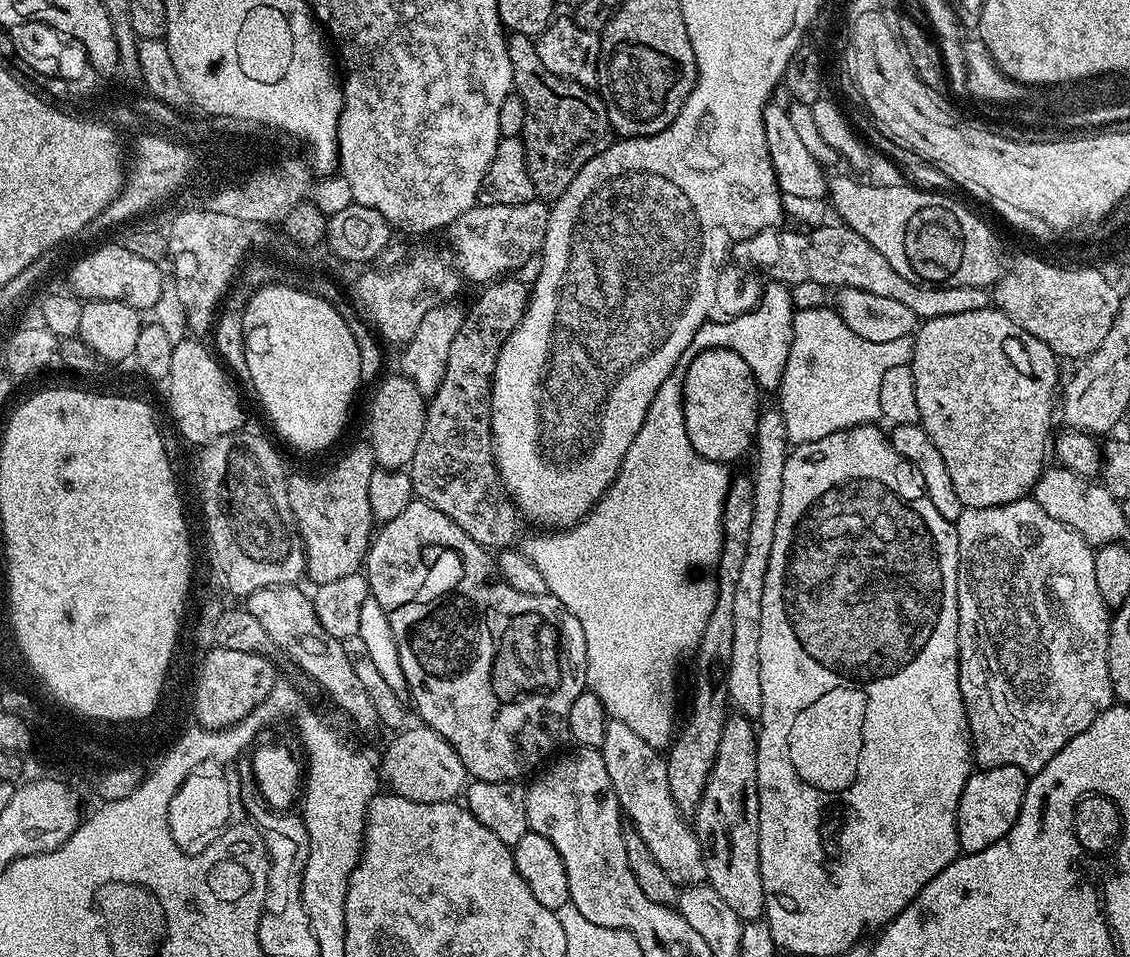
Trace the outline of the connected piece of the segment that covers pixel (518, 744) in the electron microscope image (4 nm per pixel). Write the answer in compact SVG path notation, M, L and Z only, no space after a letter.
M413 498L410 506L406 506L406 510L402 510L402 514L398 514L398 518L390 518L383 521L379 525L378 531L372 537L372 543L368 546L368 555L366 557L366 575L368 577L368 591L371 599L378 602L378 606L382 606L382 610L386 610L386 614L390 618L390 630L394 630L394 642L398 642L398 658L402 662L402 674L406 674L406 682L408 683L408 696L410 704L416 707L416 712L421 716L423 723L427 727L433 728L442 738L446 738L446 742L450 742L450 746L454 746L454 750L458 754L458 758L462 758L462 766L466 769L472 780L481 780L487 784L502 784L505 782L513 782L519 776L524 776L531 770L535 764L543 765L549 759L548 755L559 746L563 740L569 739L568 735L568 719L570 718L570 706L574 706L574 702L580 696L580 693L585 691L586 680L576 669L576 660L572 657L570 649L564 645L564 640L568 640L574 634L579 634L582 630L582 622L578 622L578 618L574 618L574 614L570 614L570 610L566 610L566 606L562 606L562 602L558 602L558 598L551 594L547 596L531 596L530 594L518 594L518 590L514 590L514 586L510 586L504 580L498 578L494 571L494 560L490 555L489 549L483 548L478 542L474 542L470 538L470 534L466 534L466 530L462 530L462 526L458 526L450 518L446 518L446 514L442 514L442 510L434 510L434 506L430 506L425 500Z

